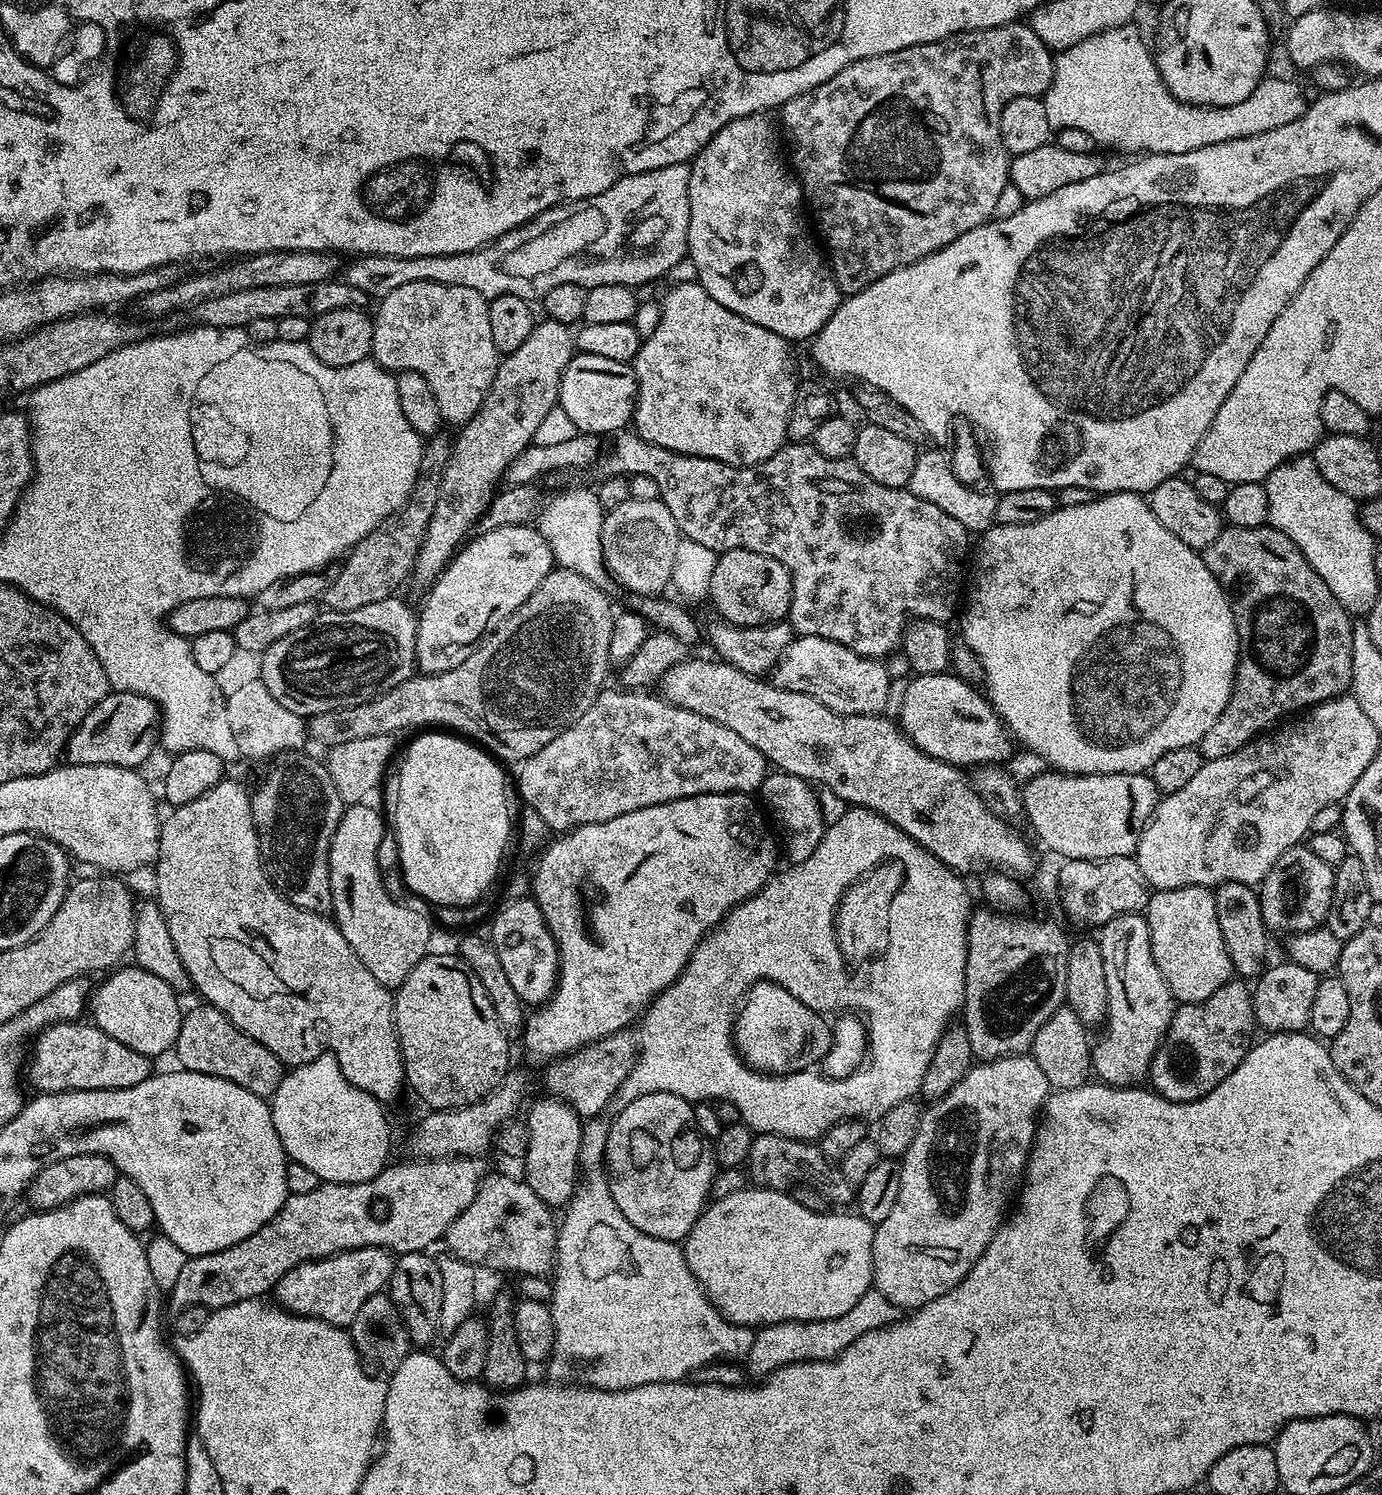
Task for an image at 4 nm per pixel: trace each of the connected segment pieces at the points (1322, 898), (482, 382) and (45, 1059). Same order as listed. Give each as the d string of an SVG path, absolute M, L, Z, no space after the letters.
M1306 846L1286 850L1258 885L1262 918L1269 933L1295 934L1321 927L1328 918L1333 886L1333 865L1322 862Z
M408 280L391 288L393 289L383 298L373 315L371 359L388 371L398 374L406 370L420 372L437 399L441 421L445 425L468 424L482 406L496 373L495 367L489 364L488 368L488 360L495 361L498 356L494 338L490 335L488 301L482 294L478 294L478 290L470 290L470 286L458 286L454 282Z
M61 1022L58 1024L52 1024L49 1028L45 1028L43 1032L39 1033L31 1041L30 1049L32 1048L32 1061L27 1061L26 1064L26 1080L36 1087L37 1093L43 1094L46 1092L73 1092L74 1090L126 1090L127 1088L133 1088L138 1086L138 1082L146 1082L146 1078L153 1075L154 1068L147 1055L139 1052L138 1050L130 1050L130 1046L122 1046L122 1042L118 1042L118 1038L110 1038L110 1034L106 1034L101 1028L97 1028L95 1024L91 1022Z

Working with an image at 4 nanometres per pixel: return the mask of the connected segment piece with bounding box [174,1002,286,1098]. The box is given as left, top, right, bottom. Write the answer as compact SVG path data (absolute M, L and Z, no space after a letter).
M197 1003L197 1008L192 1008L183 1013L180 1029L176 1032L174 1053L180 1059L179 1067L185 1072L210 1074L218 1078L226 1078L242 1090L250 1090L250 1094L270 1098L278 1090L282 1082L286 1065L280 1061L262 1042L254 1042L226 1014L222 1014L213 1004Z

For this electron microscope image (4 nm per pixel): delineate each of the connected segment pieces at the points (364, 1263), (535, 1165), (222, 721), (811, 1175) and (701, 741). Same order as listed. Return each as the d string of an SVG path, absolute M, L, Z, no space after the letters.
M355 1248L349 1252L336 1252L321 1260L294 1266L294 1270L286 1270L286 1274L282 1274L282 1278L276 1283L274 1300L286 1312L294 1312L297 1316L313 1316L327 1324L347 1329L366 1300L389 1287L393 1263L393 1253L387 1248Z
M547 1098L540 1100L537 1104L529 1103L528 1116L526 1123L528 1125L528 1149L522 1158L524 1164L524 1173L522 1179L524 1183L542 1198L542 1202L553 1210L560 1210L567 1205L568 1201L576 1195L578 1191L578 1173L580 1170L580 1134L582 1131L582 1118L573 1110L572 1105L564 1103L562 1100Z
M116 638L110 646L95 644L94 654L106 670L109 685L117 692L133 692L150 698L160 709L160 735L158 744L168 754L190 750L210 750L226 762L241 759L233 731L227 724L225 701L216 697L217 677L198 670L194 662L192 645L189 643L182 652L166 648L138 648L130 640Z
M765 1132L757 1135L750 1146L750 1154L746 1165L748 1179L757 1188L772 1188L775 1192L788 1192L799 1184L819 1188L824 1197L836 1206L848 1206L854 1200L854 1185L848 1181L846 1174L842 1174L839 1163L833 1162L822 1154L819 1143L806 1140L795 1140L789 1136L782 1136L775 1132Z
M619 690L620 692L601 691L596 701L564 732L559 732L542 750L530 754L530 758L519 761L520 768L520 796L524 799L523 803L529 808L538 810L538 815L542 817L542 822L553 833L563 834L574 828L581 828L594 822L610 822L610 818L618 818L618 814L626 814L630 810L642 810L646 806L658 806L666 802L681 800L687 796L697 796L698 794L714 794L715 792L742 792L752 794L759 789L764 777L770 771L768 759L750 742L746 742L740 735L734 734L730 726L722 726L702 714L694 714L685 708L679 708L677 704L669 704L667 700L659 695L647 696L644 690Z

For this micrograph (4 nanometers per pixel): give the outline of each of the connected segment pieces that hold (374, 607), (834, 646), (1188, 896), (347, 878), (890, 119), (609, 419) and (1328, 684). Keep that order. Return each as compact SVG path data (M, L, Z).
M393 594L386 597L382 601L372 602L370 605L361 606L356 610L346 610L345 612L335 612L324 610L317 615L314 622L310 622L310 626L302 626L302 630L294 630L294 634L286 634L286 638L278 638L278 642L274 642L274 646L270 646L259 657L260 671L258 677L266 684L266 689L270 690L274 698L286 706L287 710L293 711L294 714L303 718L311 718L318 714L326 714L326 710L338 710L346 706L354 706L360 704L363 700L370 700L374 696L379 696L382 692L388 692L394 686L398 686L402 682L406 682L417 671L416 667L416 622L418 619L415 611L411 612L402 601L399 595Z
M796 636L792 645L784 651L784 656L774 669L774 683L779 688L794 690L798 694L810 694L818 698L830 710L842 714L866 714L875 716L885 711L888 704L888 672L879 659L863 656L838 642L830 642L817 636Z
M1186 886L1151 893L1146 909L1150 946L1166 986L1180 1004L1202 1002L1214 994L1234 973L1222 930L1218 926L1216 893L1210 888Z
M361 802L361 803L358 803L358 804L349 804L349 805L347 805L347 807L345 807L345 809L344 809L344 813L342 814L342 818L338 822L338 826L334 830L334 838L330 842L330 854L328 855L328 866L330 868L330 890L332 891L331 915L334 917L334 923L335 923L336 927L340 929L340 933L342 934L342 938L346 938L346 942L350 942L350 950L354 950L354 954L358 954L358 958L362 962L362 966L366 966L366 970L370 970L370 974L374 974L374 978L378 978L378 982L382 982L382 986L384 988L387 988L389 990L395 990L395 989L400 988L402 986L402 982L406 982L406 978L410 978L410 970L414 970L414 966L418 966L418 962L420 960L424 959L425 956L429 955L430 948L428 948L428 943L430 943L431 940L432 940L433 925L430 923L430 920L429 920L430 925L428 925L427 918L424 917L423 914L420 913L418 909L411 908L411 906L408 905L408 904L399 904L399 902L396 901L394 897L392 897L388 894L388 890L384 886L383 880L380 878L380 860L377 857L378 852L380 850L380 843L382 843L383 840L384 840L384 824L385 824L385 828L386 828L386 820L385 820L385 817L384 817L384 820L383 820L383 818L380 817L379 814L376 813L375 810L372 809L370 805L371 805L371 803L368 803L368 802Z
M1027 23L1003 24L993 28L979 28L969 32L959 32L953 36L942 38L938 42L926 42L918 46L906 46L902 50L894 50L890 54L878 54L870 58L862 58L834 74L822 86L814 86L794 98L790 98L779 109L779 123L782 125L782 136L786 141L786 152L790 157L790 167L800 181L800 189L804 192L806 208L809 213L816 212L814 224L819 235L824 235L827 255L830 257L832 276L845 297L866 290L878 278L898 270L902 266L910 266L938 250L942 250L950 242L954 242L962 234L988 223L994 217L994 206L998 202L998 194L1010 183L1008 165L1010 157L1002 146L1000 123L1002 110L1006 102L1023 96L1043 97L1052 85L1053 53L1038 38L1038 34Z
M581 352L573 355L562 374L558 405L566 412L577 433L592 433L604 438L633 423L637 390L636 369L631 363L623 364L614 362L614 358L598 358L598 354Z
M1225 526L1221 528L1218 538L1203 548L1202 555L1206 570L1214 574L1232 601L1232 613L1240 639L1240 657L1236 663L1230 702L1226 702L1226 710L1222 710L1218 722L1206 730L1198 745L1201 757L1213 760L1234 754L1243 744L1255 740L1269 726L1280 722L1275 720L1282 719L1287 712L1300 714L1322 702L1333 700L1335 696L1345 695L1352 686L1351 644L1354 620L1340 605L1338 598L1330 594L1330 586L1318 578L1318 570L1306 562L1302 550L1298 550L1298 546L1294 546L1286 534L1274 527Z

